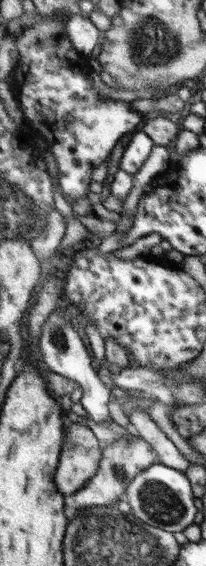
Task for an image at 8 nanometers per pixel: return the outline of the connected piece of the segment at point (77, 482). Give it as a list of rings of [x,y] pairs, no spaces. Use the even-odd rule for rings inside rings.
[[[75,420],[66,430],[67,449],[62,451],[56,477],[58,491],[70,496],[85,486],[99,469],[102,449],[94,432]]]

